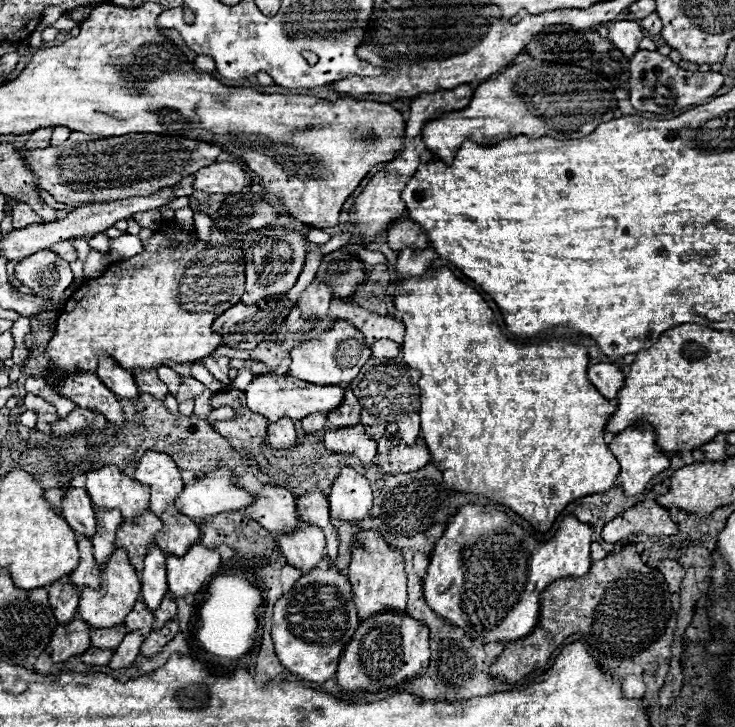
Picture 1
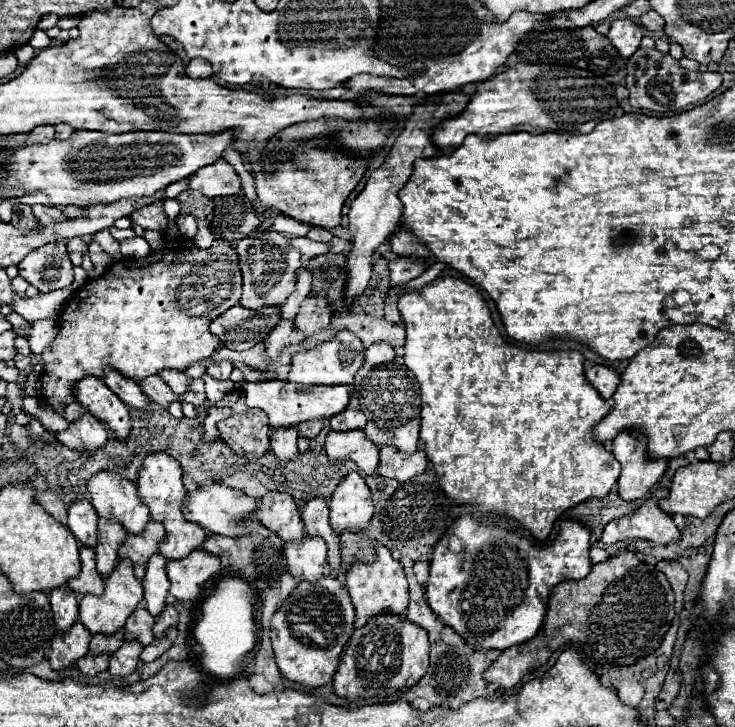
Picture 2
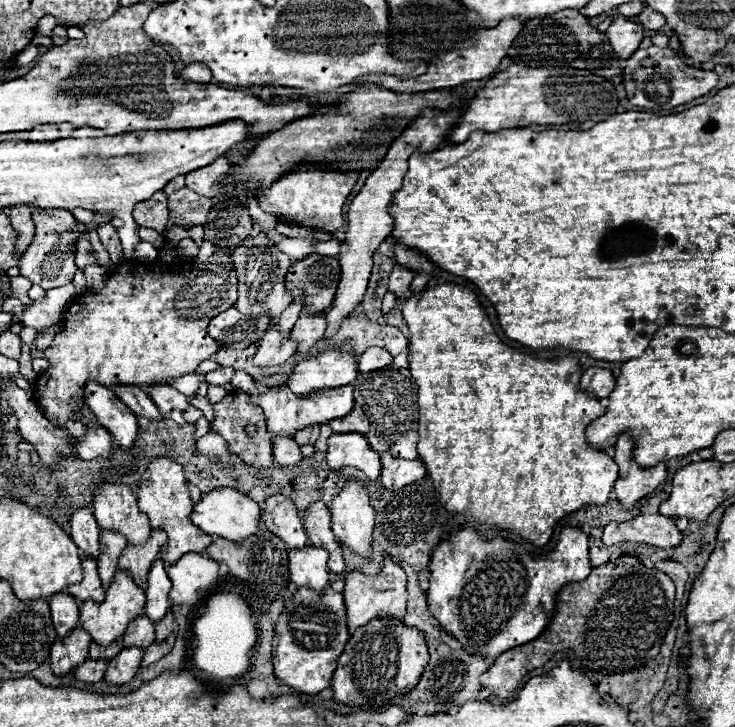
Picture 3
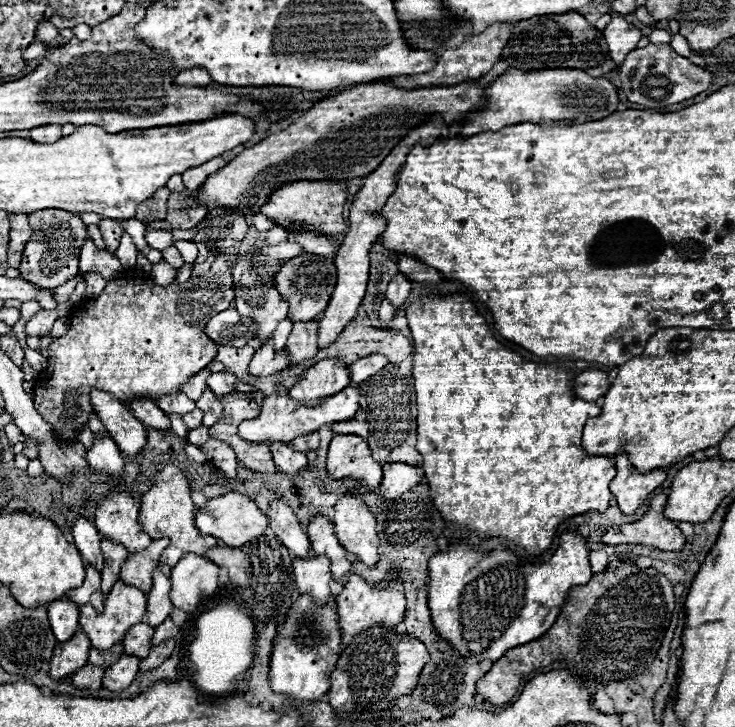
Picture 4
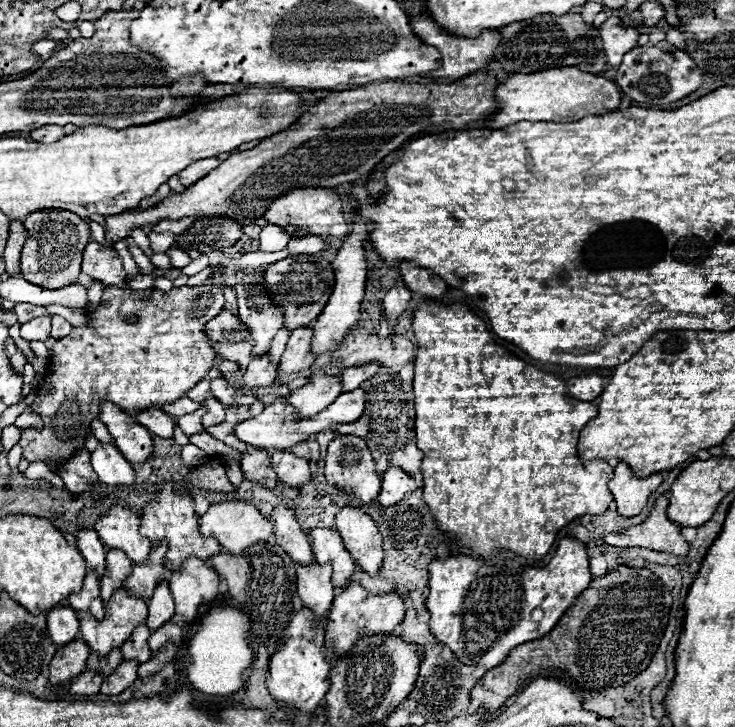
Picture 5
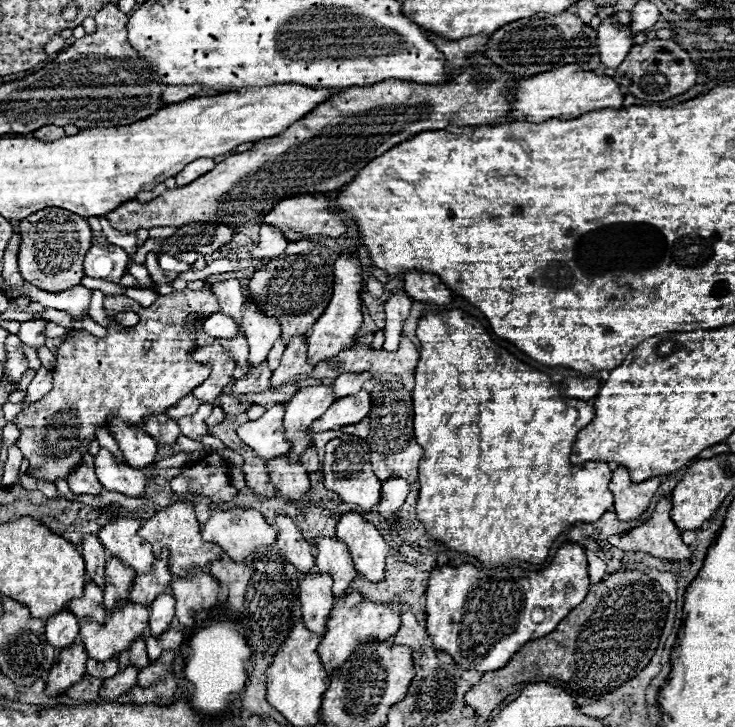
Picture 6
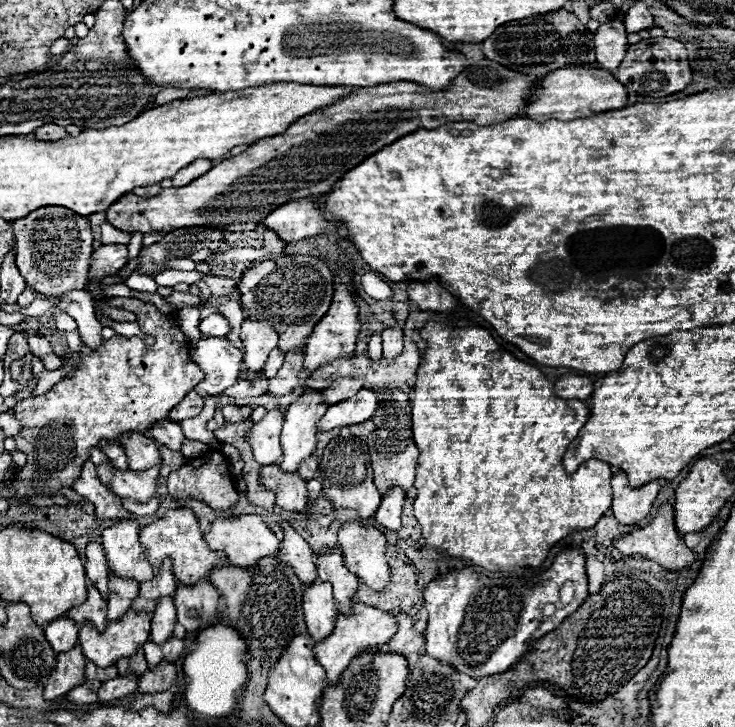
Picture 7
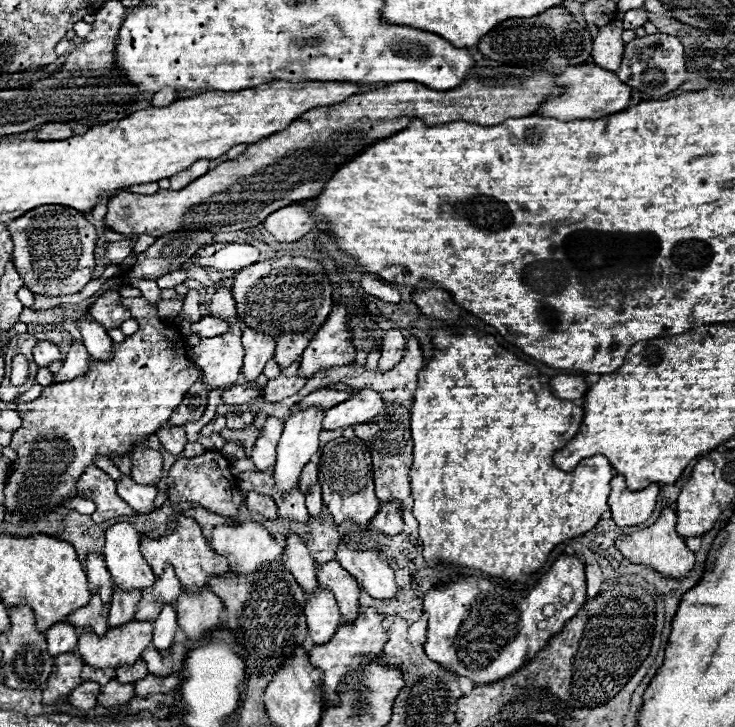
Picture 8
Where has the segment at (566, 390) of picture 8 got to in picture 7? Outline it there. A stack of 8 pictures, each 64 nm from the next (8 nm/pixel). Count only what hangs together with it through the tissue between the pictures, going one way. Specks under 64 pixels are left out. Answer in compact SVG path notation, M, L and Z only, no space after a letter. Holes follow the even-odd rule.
M562 376L554 384L554 392L566 400L588 400L594 392L594 380L586 376Z

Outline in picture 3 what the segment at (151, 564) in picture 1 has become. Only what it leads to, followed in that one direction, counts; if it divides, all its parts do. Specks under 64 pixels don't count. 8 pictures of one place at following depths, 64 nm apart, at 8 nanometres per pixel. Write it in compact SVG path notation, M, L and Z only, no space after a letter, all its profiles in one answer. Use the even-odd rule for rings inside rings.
M156 560L148 572L148 588L146 588L146 606L144 612L152 622L162 620L162 616L170 610L168 604L170 592L170 578L166 576L164 562Z

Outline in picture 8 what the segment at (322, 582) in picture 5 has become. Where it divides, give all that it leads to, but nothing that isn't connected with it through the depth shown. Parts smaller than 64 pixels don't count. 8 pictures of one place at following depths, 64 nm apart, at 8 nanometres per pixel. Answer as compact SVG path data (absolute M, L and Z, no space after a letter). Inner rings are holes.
M316 588L312 594L308 594L304 614L308 618L308 632L314 644L324 644L334 636L340 622L340 612L330 590Z

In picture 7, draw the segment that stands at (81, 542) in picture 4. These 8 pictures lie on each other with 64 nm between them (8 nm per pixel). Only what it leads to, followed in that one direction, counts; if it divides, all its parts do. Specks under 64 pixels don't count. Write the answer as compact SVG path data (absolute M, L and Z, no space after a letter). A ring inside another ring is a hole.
M92 540L86 546L84 556L86 556L86 576L88 576L88 580L106 598L108 596L108 564L106 564L106 556L104 556L102 544Z

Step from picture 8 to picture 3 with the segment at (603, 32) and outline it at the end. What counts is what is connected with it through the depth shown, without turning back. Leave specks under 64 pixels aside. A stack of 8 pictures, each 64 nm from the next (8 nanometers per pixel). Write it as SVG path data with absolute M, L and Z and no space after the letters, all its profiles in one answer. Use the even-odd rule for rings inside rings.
M614 18L606 30L606 36L618 58L630 58L630 54L638 50L640 40L644 38L644 30L640 24L634 24L628 18Z

